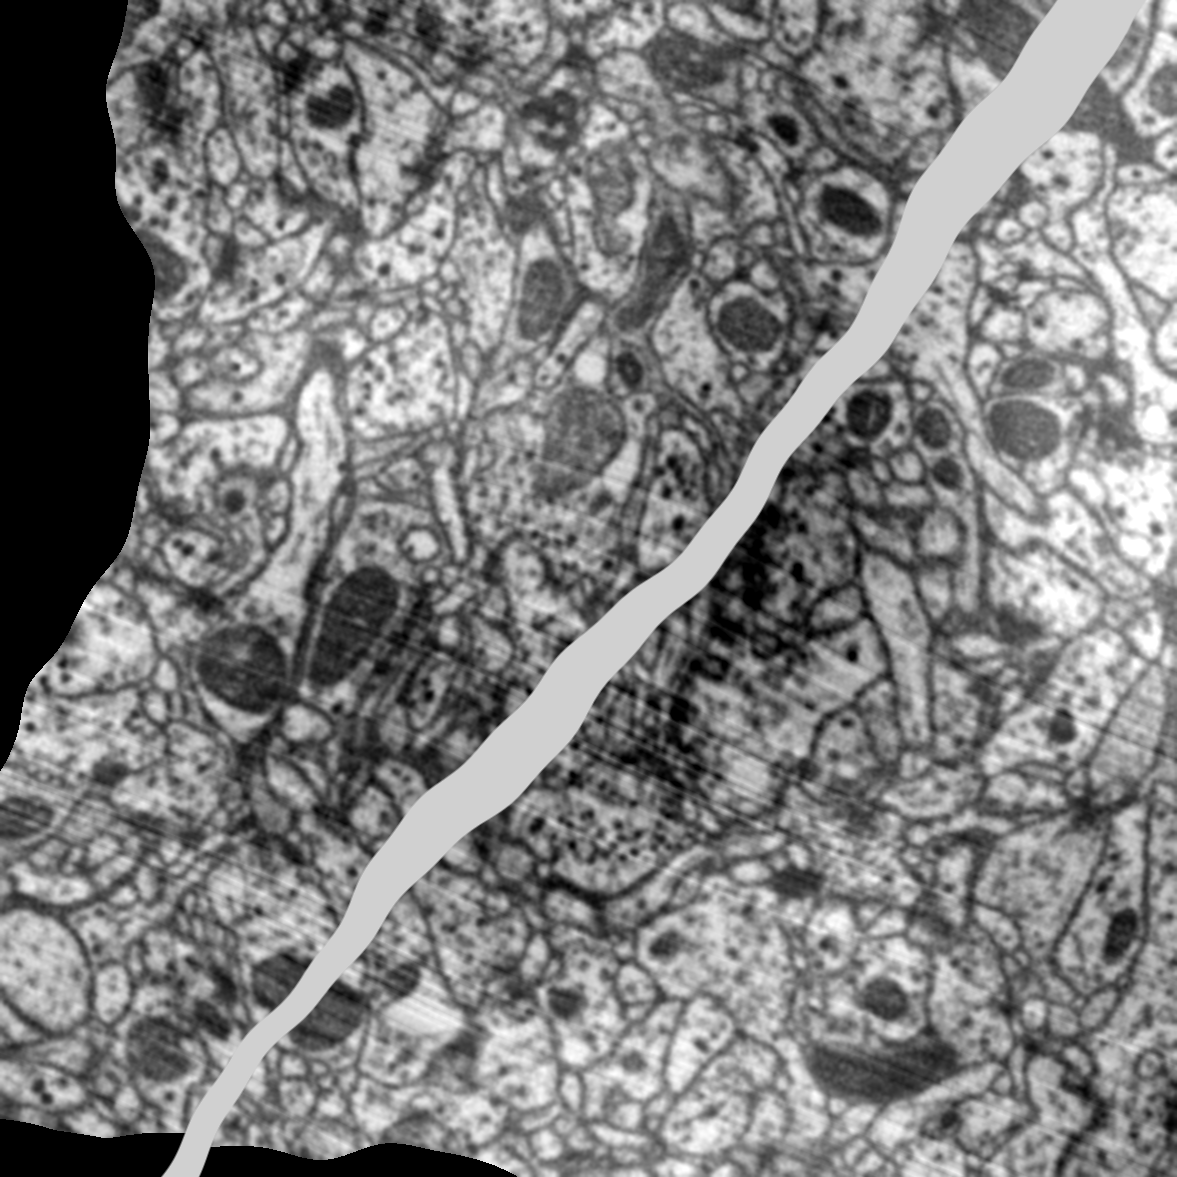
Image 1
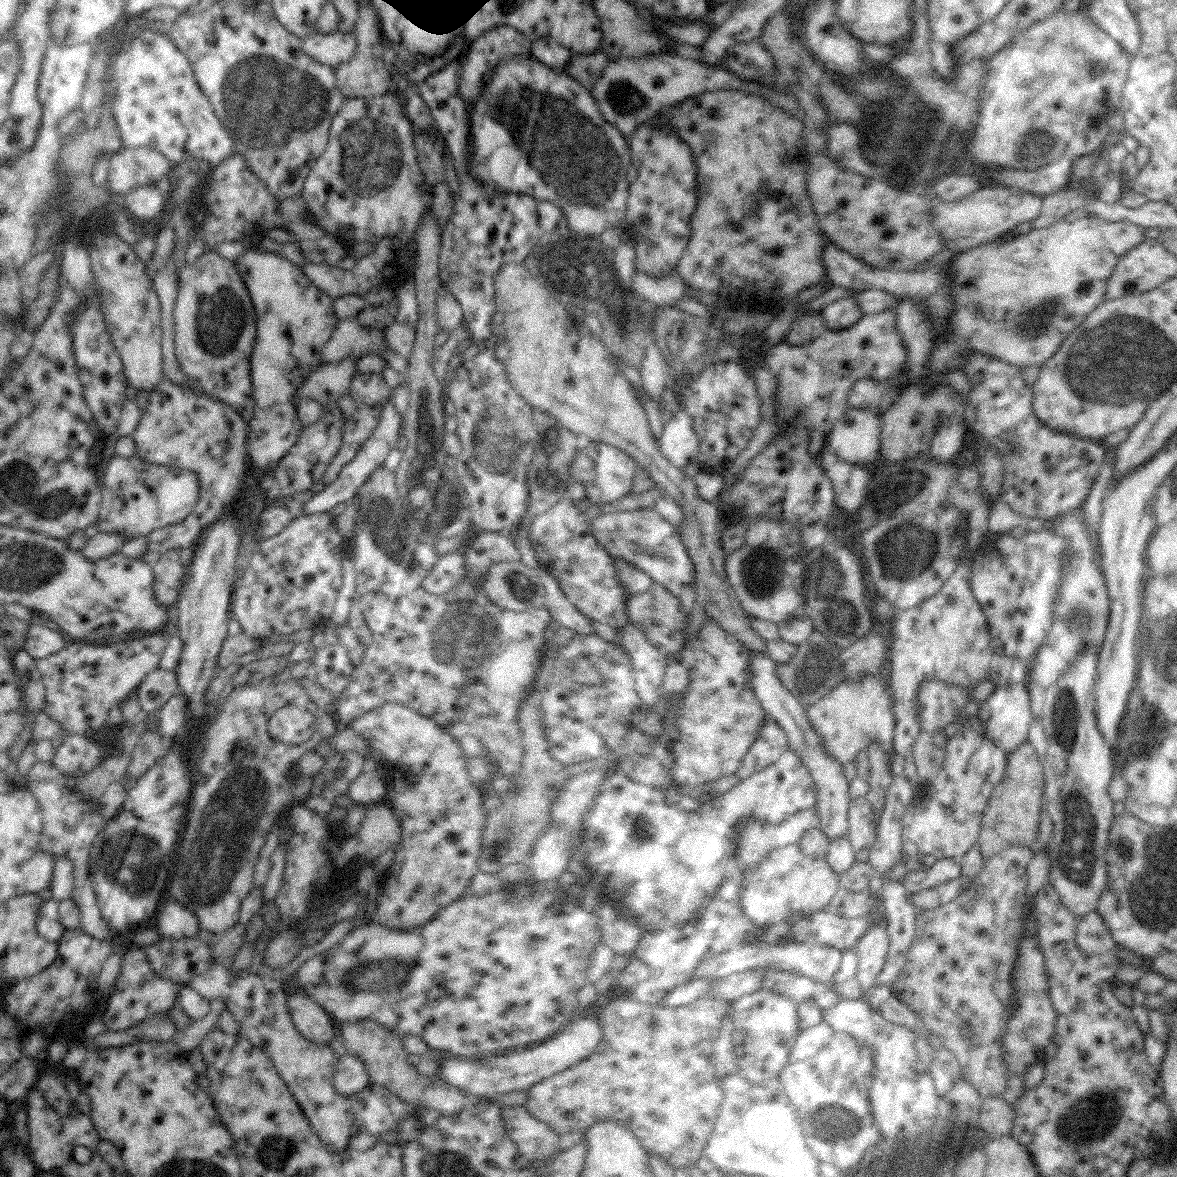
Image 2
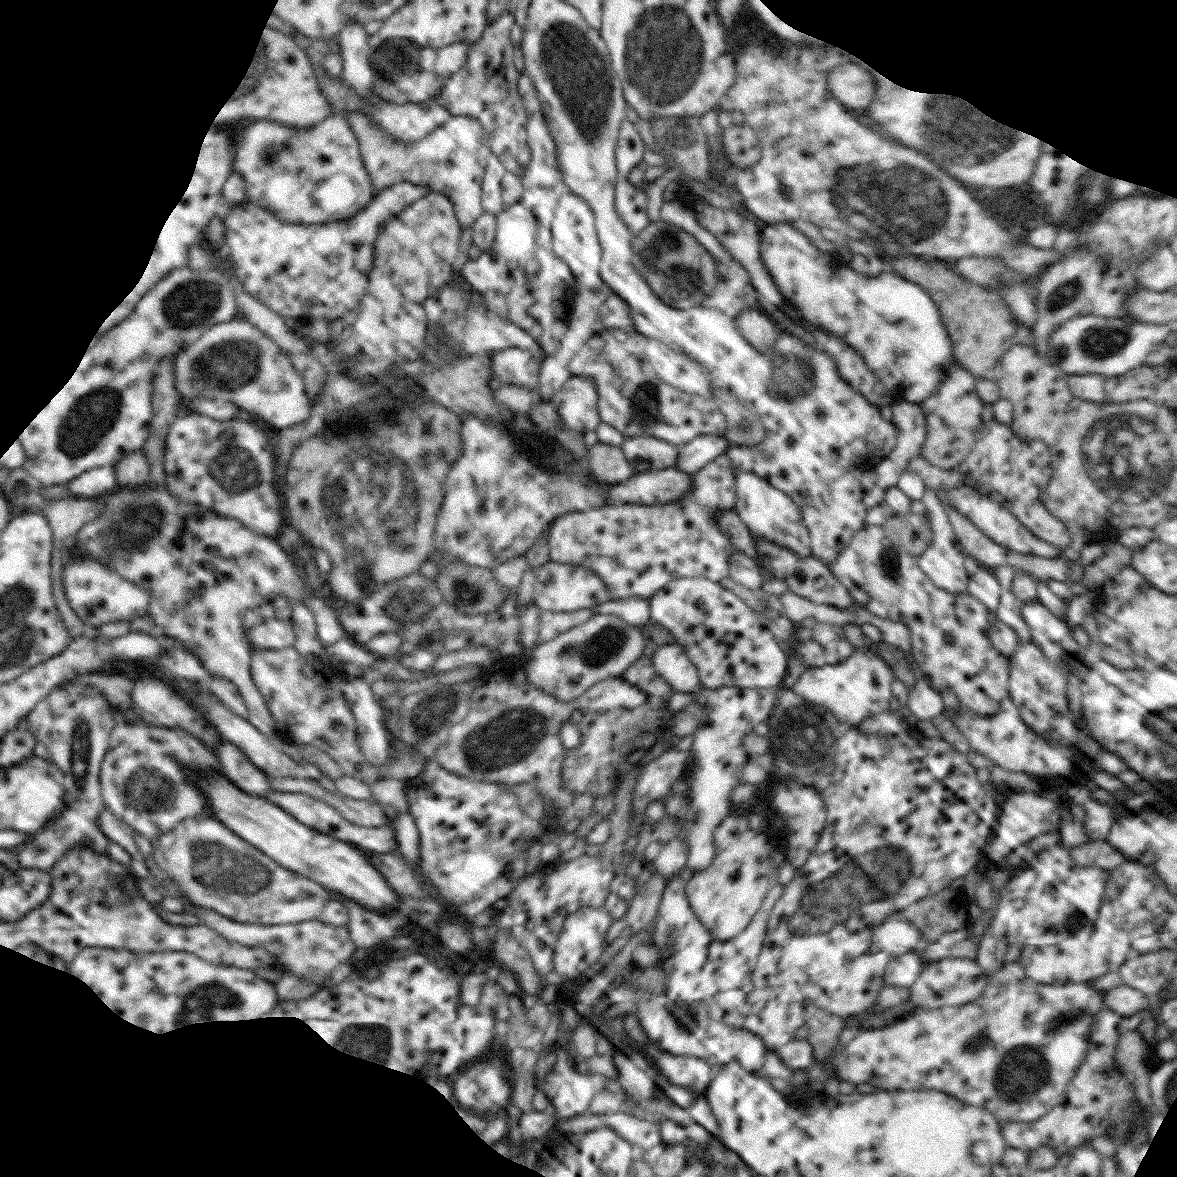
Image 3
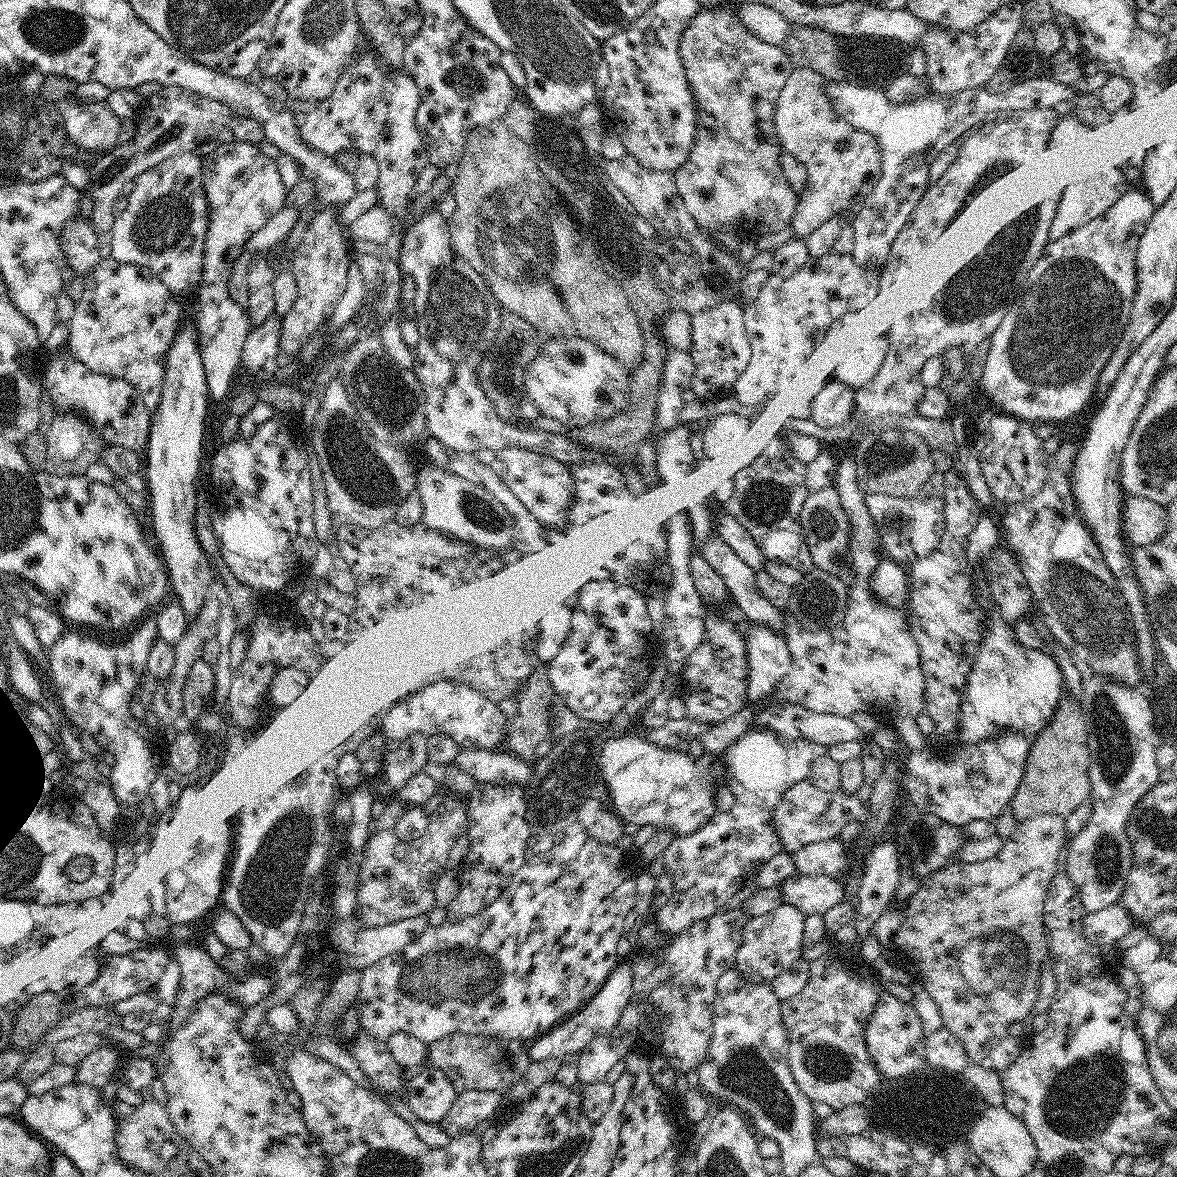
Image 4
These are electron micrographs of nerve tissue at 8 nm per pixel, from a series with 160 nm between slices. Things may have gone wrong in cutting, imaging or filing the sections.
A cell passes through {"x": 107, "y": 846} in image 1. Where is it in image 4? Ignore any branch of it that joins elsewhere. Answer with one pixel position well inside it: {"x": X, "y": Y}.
{"x": 72, "y": 1052}

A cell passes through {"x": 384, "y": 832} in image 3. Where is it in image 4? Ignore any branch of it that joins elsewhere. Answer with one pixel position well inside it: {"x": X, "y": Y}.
{"x": 245, "y": 195}

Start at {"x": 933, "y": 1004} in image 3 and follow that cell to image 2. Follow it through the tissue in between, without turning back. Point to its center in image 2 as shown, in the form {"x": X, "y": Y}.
{"x": 350, "y": 1076}

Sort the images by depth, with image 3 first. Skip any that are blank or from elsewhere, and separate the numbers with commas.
3, 4, 2, 1

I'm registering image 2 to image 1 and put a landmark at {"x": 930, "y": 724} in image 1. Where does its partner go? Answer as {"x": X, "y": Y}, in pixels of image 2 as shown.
{"x": 845, "y": 838}

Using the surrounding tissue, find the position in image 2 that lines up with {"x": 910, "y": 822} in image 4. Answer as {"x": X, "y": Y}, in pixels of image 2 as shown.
{"x": 896, "y": 867}

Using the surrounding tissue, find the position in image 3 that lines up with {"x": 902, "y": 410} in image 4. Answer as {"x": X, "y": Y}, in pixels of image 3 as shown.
{"x": 638, "y": 222}

